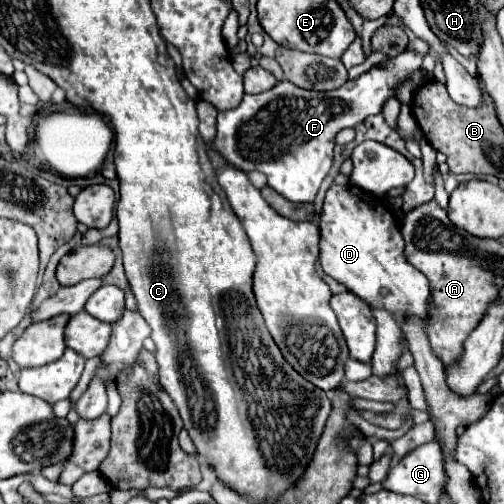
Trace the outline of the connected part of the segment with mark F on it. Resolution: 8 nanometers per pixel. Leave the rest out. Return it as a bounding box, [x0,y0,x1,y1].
[214,52,422,202]

